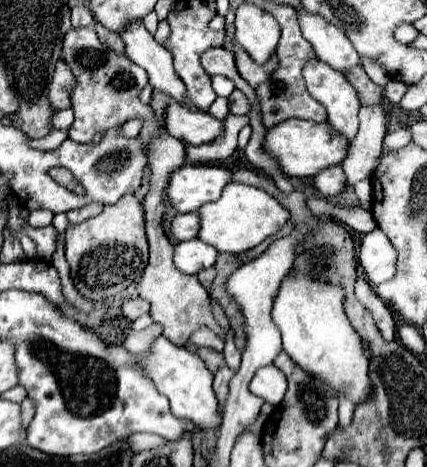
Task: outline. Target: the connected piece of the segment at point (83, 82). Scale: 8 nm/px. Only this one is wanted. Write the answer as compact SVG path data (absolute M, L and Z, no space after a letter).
M72 28L64 38L62 58L70 64L76 86L72 92L72 108L74 108L74 124L70 126L70 138L74 142L90 142L98 130L110 130L114 126L124 124L130 118L144 118L144 126L140 130L140 138L144 146L156 134L152 108L140 102L140 90L148 84L148 74L138 64L130 62L124 54L114 54L114 50L106 48L94 30L88 28Z

